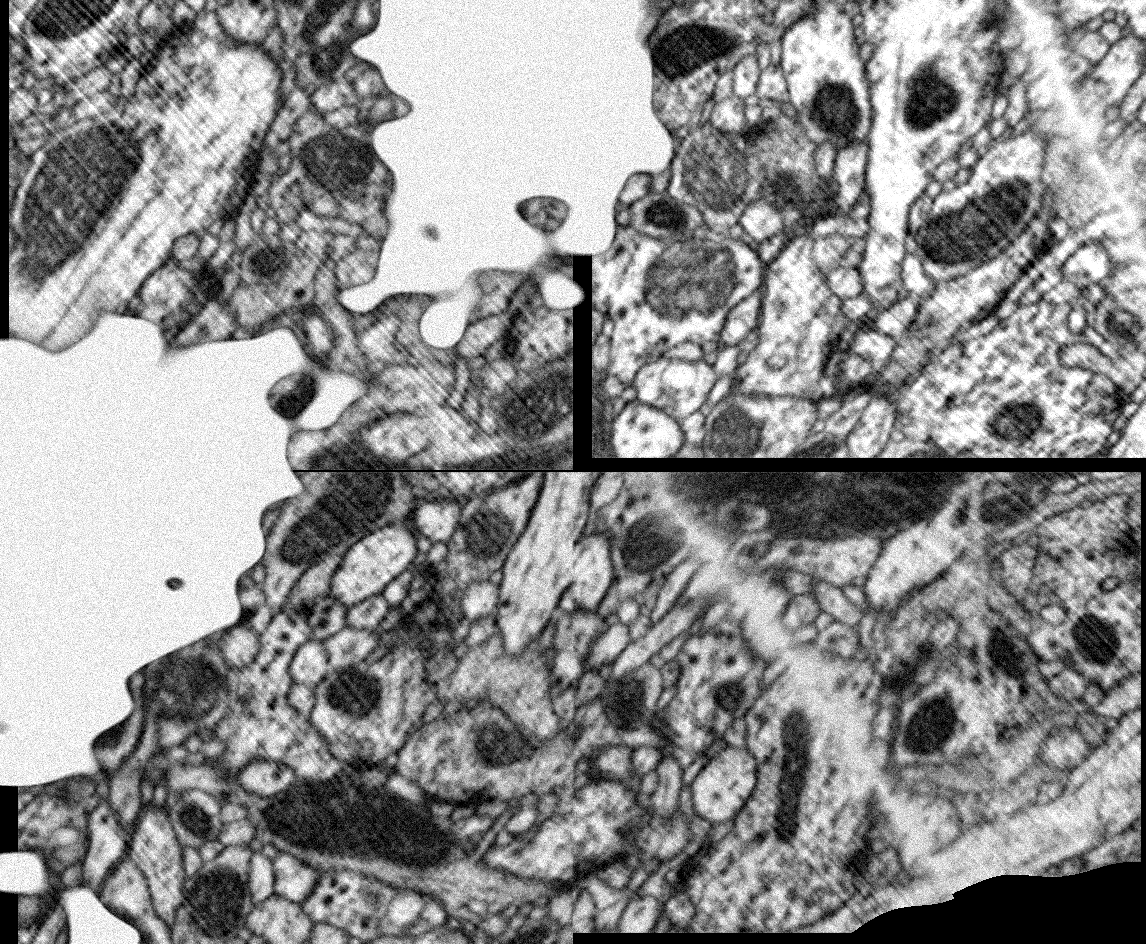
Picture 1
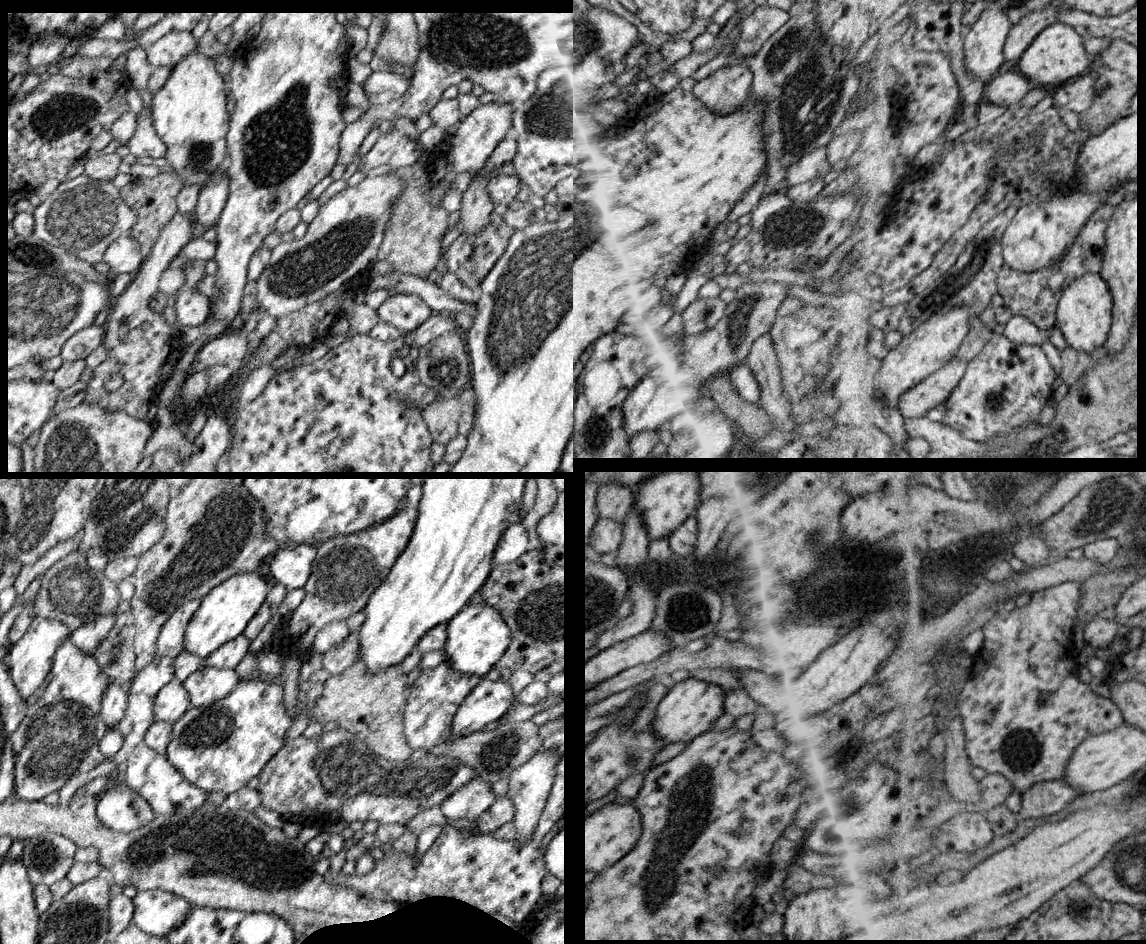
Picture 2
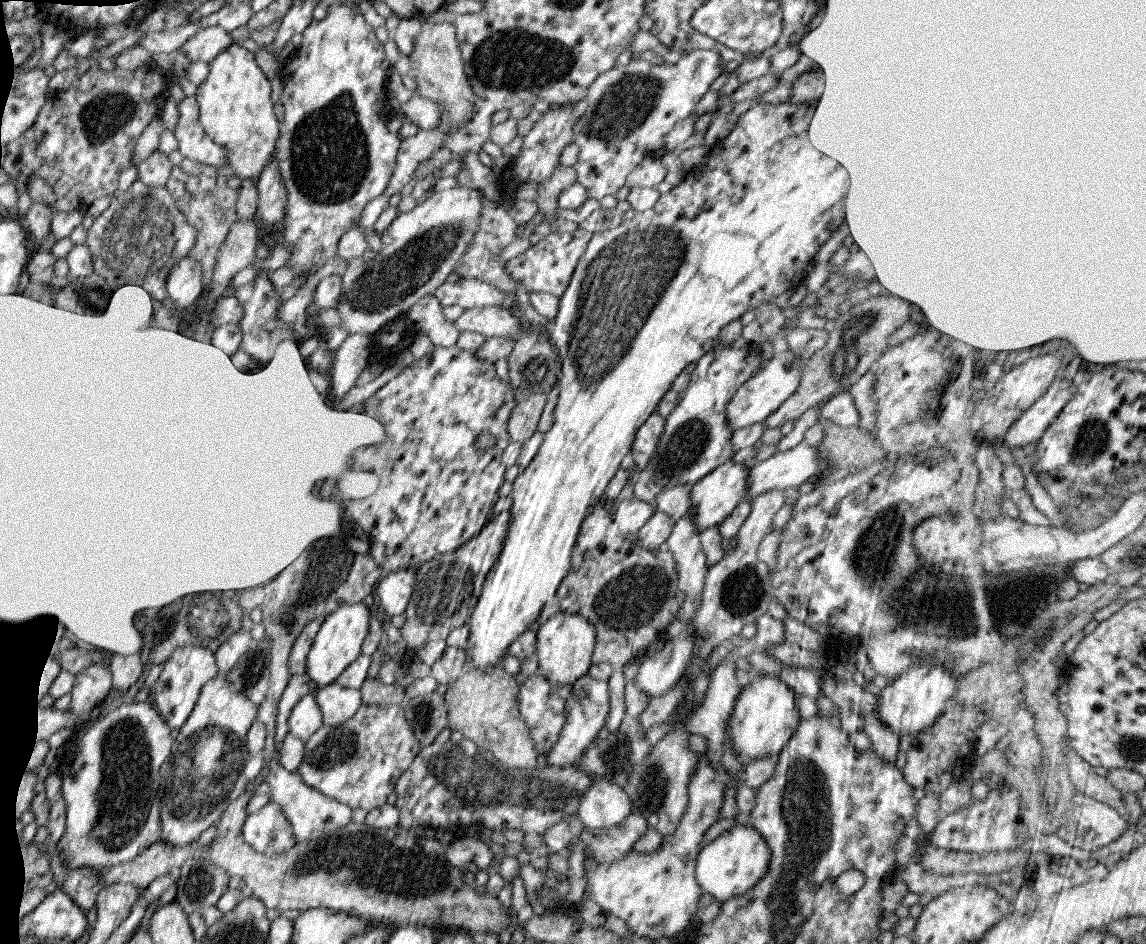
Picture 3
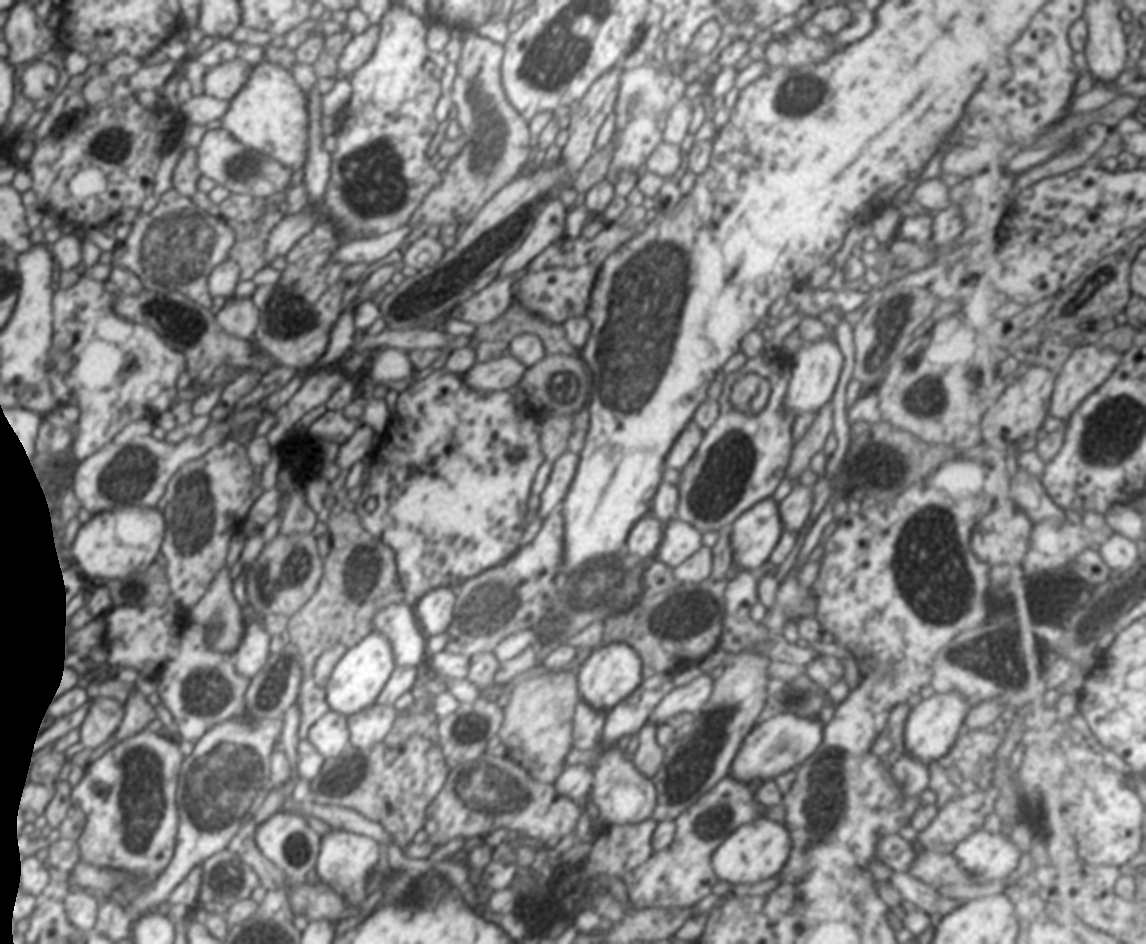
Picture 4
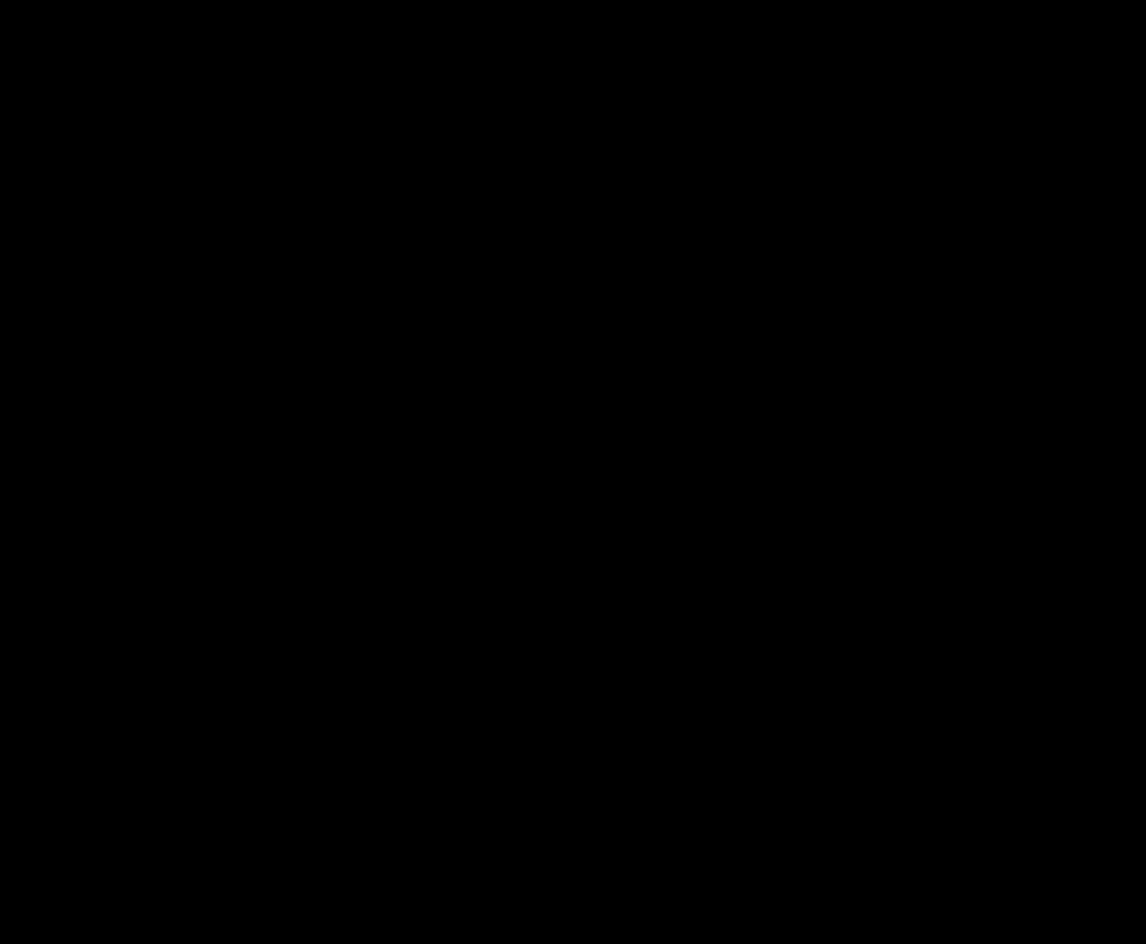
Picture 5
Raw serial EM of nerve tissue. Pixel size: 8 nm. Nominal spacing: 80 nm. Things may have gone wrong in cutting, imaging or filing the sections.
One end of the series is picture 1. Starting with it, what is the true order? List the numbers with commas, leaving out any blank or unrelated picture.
1, 2, 3, 4

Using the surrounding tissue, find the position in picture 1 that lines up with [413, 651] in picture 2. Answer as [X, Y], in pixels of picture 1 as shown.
[552, 610]

